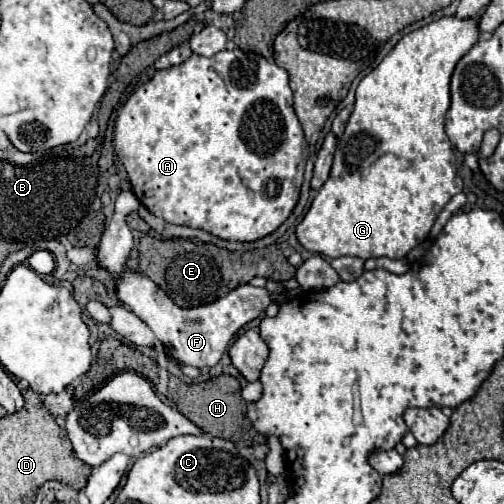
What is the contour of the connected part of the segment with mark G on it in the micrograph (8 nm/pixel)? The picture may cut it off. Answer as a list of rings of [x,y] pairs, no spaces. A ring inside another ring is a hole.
[[[442,17],[438,21],[432,21],[430,25],[422,27],[422,29],[416,29],[412,33],[408,33],[406,37],[402,37],[398,41],[398,45],[382,59],[382,63],[372,69],[356,87],[356,103],[354,103],[354,111],[346,123],[346,131],[342,135],[342,139],[338,139],[338,147],[336,147],[336,153],[334,153],[334,165],[332,165],[332,171],[330,171],[330,177],[328,181],[322,185],[322,189],[318,191],[318,195],[314,197],[308,213],[304,215],[304,219],[296,225],[296,235],[298,235],[298,241],[302,243],[304,249],[312,251],[312,253],[318,253],[318,255],[324,255],[328,259],[334,259],[334,257],[342,257],[342,255],[354,255],[354,257],[360,257],[360,259],[370,259],[370,257],[390,257],[390,259],[404,259],[408,255],[410,249],[414,249],[418,243],[422,243],[438,213],[444,209],[444,205],[456,195],[462,191],[462,179],[458,177],[456,173],[456,159],[454,159],[454,147],[452,143],[448,141],[446,133],[444,133],[444,115],[450,107],[450,77],[452,77],[452,71],[456,67],[456,63],[460,61],[460,57],[464,57],[476,43],[478,43],[478,23],[474,19],[456,19],[456,17]]]

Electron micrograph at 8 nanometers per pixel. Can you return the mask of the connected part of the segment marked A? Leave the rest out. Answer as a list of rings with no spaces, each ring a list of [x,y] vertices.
[[[224,49],[212,57],[192,55],[138,87],[116,117],[114,151],[128,173],[134,195],[152,215],[174,225],[204,229],[226,241],[262,239],[288,219],[310,155],[292,107],[286,69],[240,49]]]

